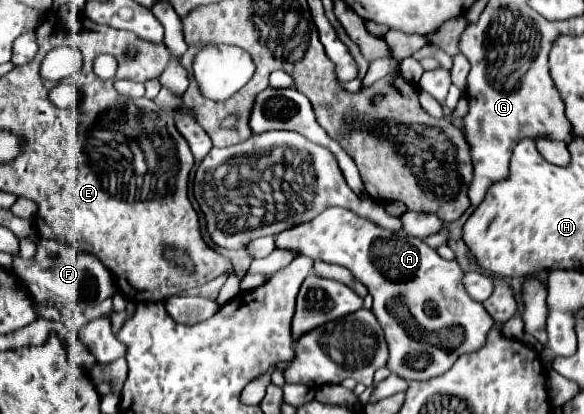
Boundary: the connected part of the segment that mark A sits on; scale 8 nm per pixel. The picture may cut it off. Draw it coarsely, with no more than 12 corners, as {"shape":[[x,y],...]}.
{"shape":[[343,207],[275,235],[369,289],[405,381],[481,349],[457,261]]}

